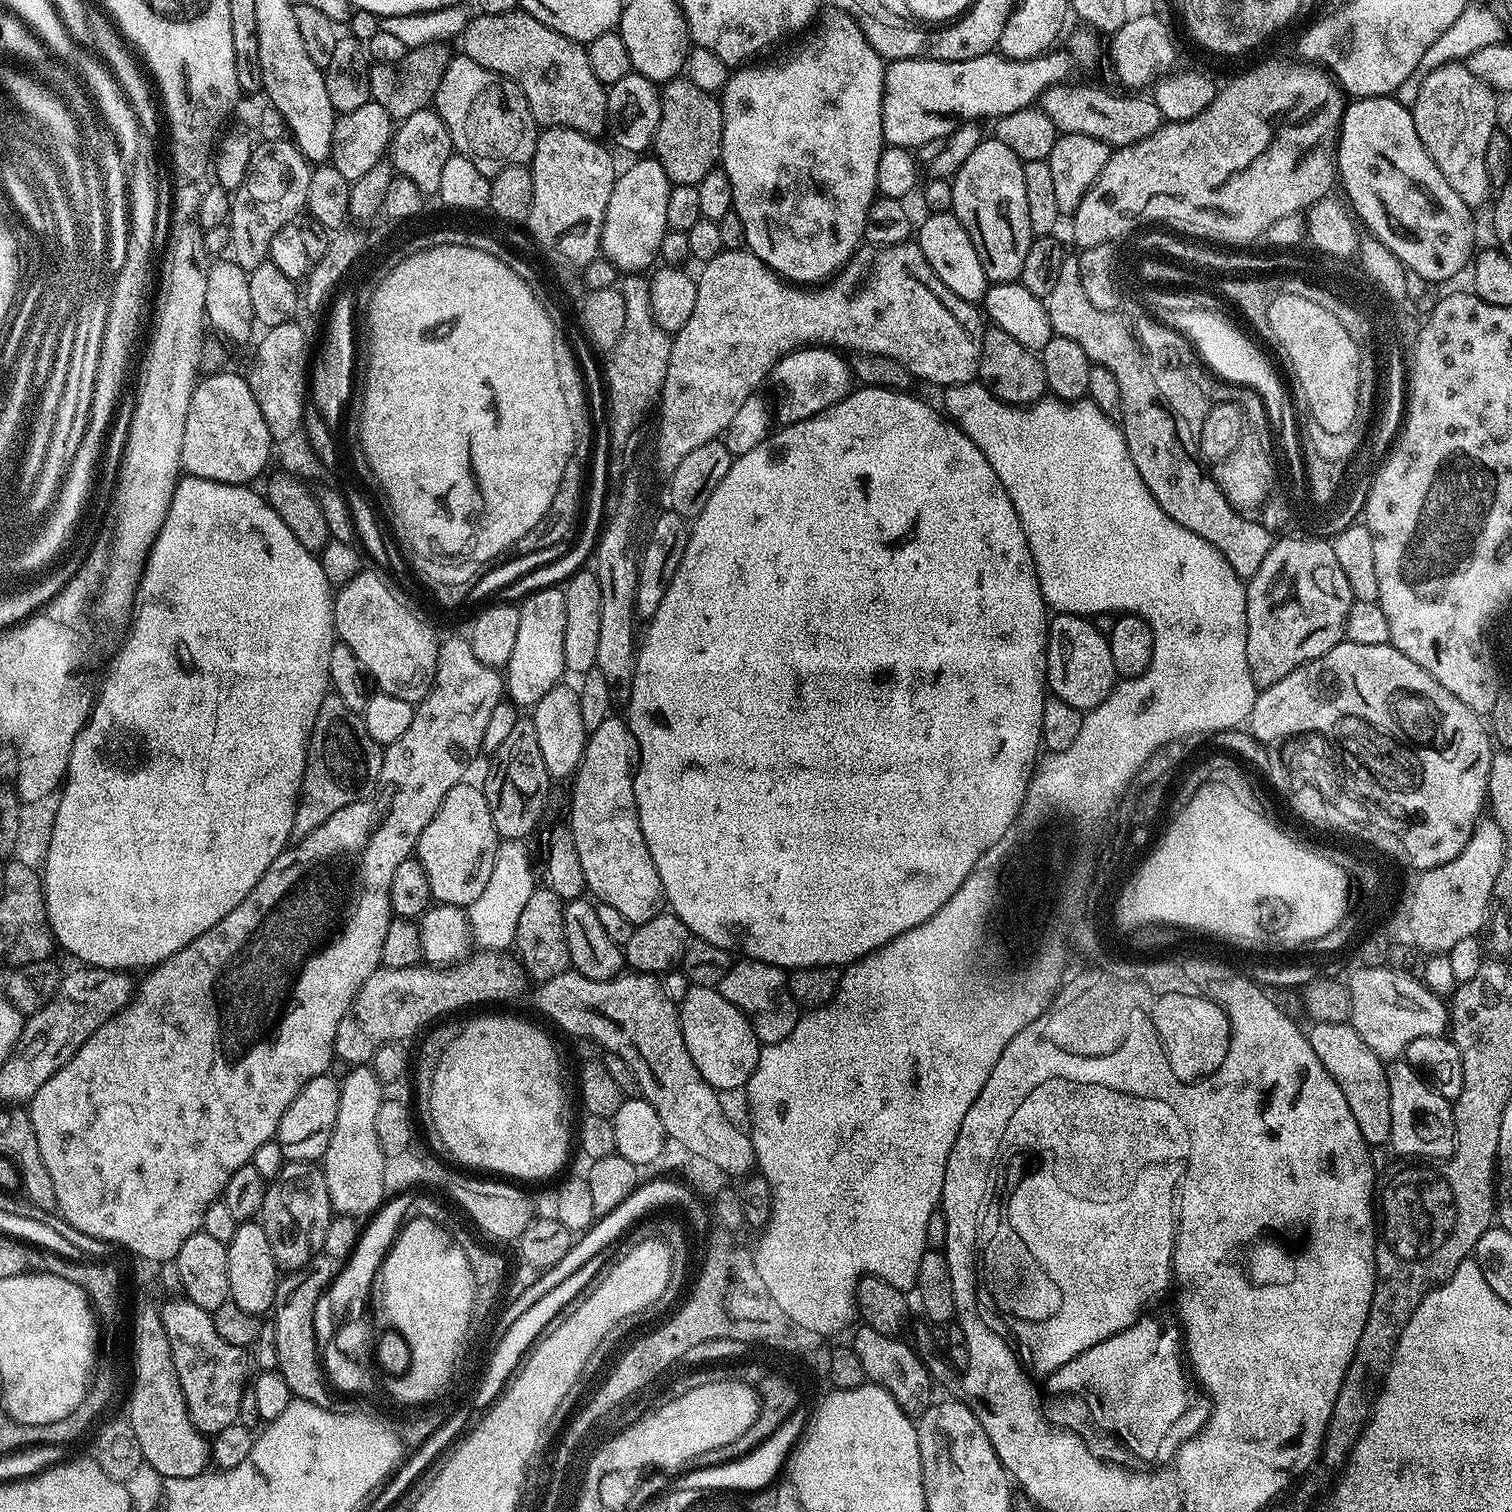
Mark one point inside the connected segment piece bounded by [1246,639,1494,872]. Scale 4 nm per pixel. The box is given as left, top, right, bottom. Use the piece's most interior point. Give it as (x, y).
(1397, 720)

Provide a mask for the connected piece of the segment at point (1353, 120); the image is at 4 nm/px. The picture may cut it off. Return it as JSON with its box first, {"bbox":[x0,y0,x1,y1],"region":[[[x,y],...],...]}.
{"bbox":[1336,96,1476,282],"region":[[[1366,96],[1356,98],[1344,109],[1340,135],[1336,146],[1338,180],[1348,194],[1356,212],[1372,230],[1371,235],[1381,240],[1399,258],[1408,272],[1435,282],[1452,280],[1460,271],[1469,267],[1476,244],[1476,220],[1450,182],[1442,178],[1442,170],[1430,158],[1418,130],[1414,127],[1412,109],[1392,96]]]}

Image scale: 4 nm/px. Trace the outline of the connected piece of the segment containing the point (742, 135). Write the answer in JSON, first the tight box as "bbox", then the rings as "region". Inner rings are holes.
{"bbox":[718,7,886,286],"region":[[[825,7],[819,13],[818,23],[808,34],[808,41],[798,45],[785,60],[772,60],[769,64],[749,63],[747,66],[737,67],[733,71],[737,72],[725,82],[724,93],[719,93],[718,96],[724,123],[720,164],[726,178],[730,178],[732,207],[738,218],[742,218],[742,226],[746,226],[747,251],[753,252],[767,268],[774,269],[779,276],[797,286],[816,286],[827,281],[833,273],[843,268],[848,259],[855,254],[856,249],[861,247],[866,214],[872,201],[878,196],[876,191],[878,160],[882,158],[882,150],[886,147],[882,130],[885,61],[881,60],[880,55],[870,46],[870,42],[864,37],[864,32],[849,12]]]}

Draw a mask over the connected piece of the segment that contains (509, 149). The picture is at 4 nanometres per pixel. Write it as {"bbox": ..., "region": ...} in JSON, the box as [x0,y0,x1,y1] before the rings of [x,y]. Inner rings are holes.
{"bbox":[434,55,538,176],"region":[[[453,55],[446,74],[442,74],[442,82],[438,82],[434,110],[450,130],[453,149],[470,158],[484,176],[497,176],[510,166],[531,165],[538,125],[515,80],[478,66],[468,56]]]}

